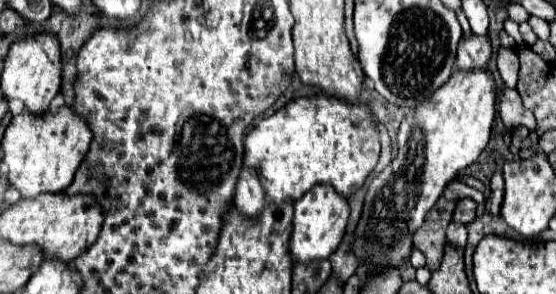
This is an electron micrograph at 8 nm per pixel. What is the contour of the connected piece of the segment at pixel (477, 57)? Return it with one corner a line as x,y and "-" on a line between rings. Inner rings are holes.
463,36
457,50
457,68
469,70
469,68
481,68
487,66
491,58
491,40
489,36

